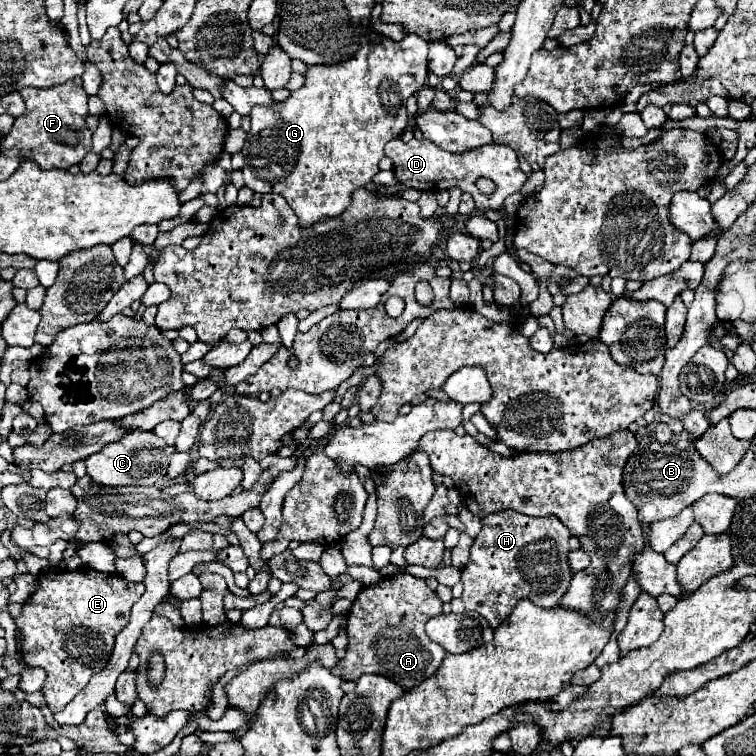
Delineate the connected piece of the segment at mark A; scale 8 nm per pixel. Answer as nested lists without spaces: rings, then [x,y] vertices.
[[[397,573],[377,585],[363,587],[347,615],[347,655],[331,671],[345,681],[357,681],[363,673],[379,673],[403,689],[415,687],[419,681],[431,677],[445,657],[443,647],[423,633],[429,617],[441,613],[441,607],[443,601],[427,587],[425,579],[409,573]]]

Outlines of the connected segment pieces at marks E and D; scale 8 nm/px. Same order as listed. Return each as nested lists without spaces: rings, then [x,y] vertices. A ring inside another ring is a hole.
[[[51,567],[39,575],[37,591],[25,601],[23,613],[15,623],[21,633],[21,659],[31,667],[43,667],[47,671],[43,693],[47,699],[47,707],[53,713],[61,711],[89,683],[89,679],[109,663],[115,635],[119,635],[119,631],[127,627],[131,607],[143,595],[143,591],[143,583],[131,583],[121,575],[101,573],[91,567],[79,567],[77,571]]]
[[[391,139],[391,143],[387,143],[387,147],[385,147],[385,155],[393,159],[393,173],[397,177],[397,183],[389,185],[385,191],[379,191],[379,193],[389,193],[389,195],[397,195],[397,197],[401,197],[403,189],[445,191],[455,185],[461,191],[467,191],[473,195],[475,207],[479,211],[495,211],[503,205],[503,201],[511,193],[519,193],[523,183],[527,181],[527,175],[519,169],[517,153],[511,147],[497,145],[497,143],[489,143],[481,149],[473,149],[473,151],[465,151],[465,153],[447,153],[447,151],[435,147],[427,139],[423,139],[423,141],[413,139],[409,143],[403,143],[401,139]],[[477,177],[487,177],[487,179],[495,181],[495,185],[497,185],[495,193],[481,195],[479,189],[475,187]]]

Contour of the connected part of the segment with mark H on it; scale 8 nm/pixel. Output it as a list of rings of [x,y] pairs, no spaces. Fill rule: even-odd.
[[[511,509],[501,511],[497,515],[487,515],[483,519],[479,535],[473,539],[469,563],[461,569],[461,583],[465,587],[461,599],[465,603],[465,609],[477,611],[481,617],[489,621],[491,629],[497,629],[505,621],[505,617],[511,615],[511,611],[521,599],[531,599],[535,605],[541,605],[545,609],[555,607],[567,591],[569,581],[573,577],[571,567],[567,563],[569,539],[571,533],[557,517],[529,517]]]

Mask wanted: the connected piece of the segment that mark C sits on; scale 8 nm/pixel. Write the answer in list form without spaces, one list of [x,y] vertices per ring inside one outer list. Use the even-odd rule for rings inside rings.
[[[131,431],[117,443],[109,443],[103,451],[93,453],[85,459],[87,475],[105,487],[127,487],[127,485],[155,485],[159,479],[165,477],[169,467],[169,455],[175,447],[165,445],[155,433],[151,431]]]

